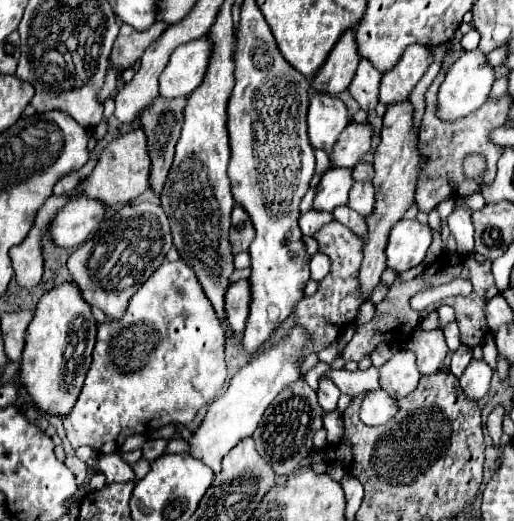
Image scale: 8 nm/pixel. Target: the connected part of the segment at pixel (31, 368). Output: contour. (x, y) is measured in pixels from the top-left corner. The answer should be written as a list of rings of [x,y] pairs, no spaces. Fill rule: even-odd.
[[[61,283],[39,299],[33,321],[27,329],[21,361],[21,379],[41,411],[59,417],[69,413],[81,393],[85,375],[89,371],[95,335],[97,323],[93,311],[81,297],[77,283]]]

